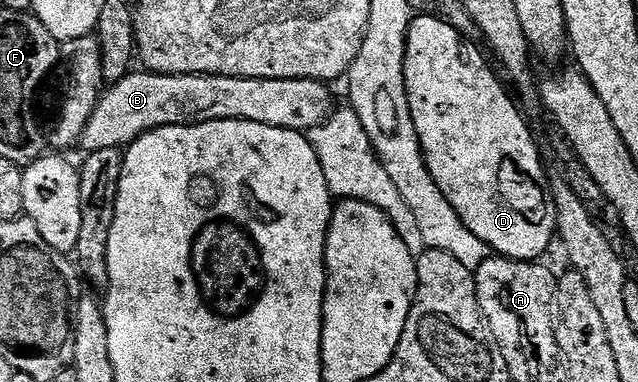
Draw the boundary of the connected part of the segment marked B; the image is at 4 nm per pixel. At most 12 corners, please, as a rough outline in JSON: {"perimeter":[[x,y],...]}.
{"perimeter":[[139,70],[109,85],[81,149],[166,126],[252,120],[308,132],[331,87]]}

